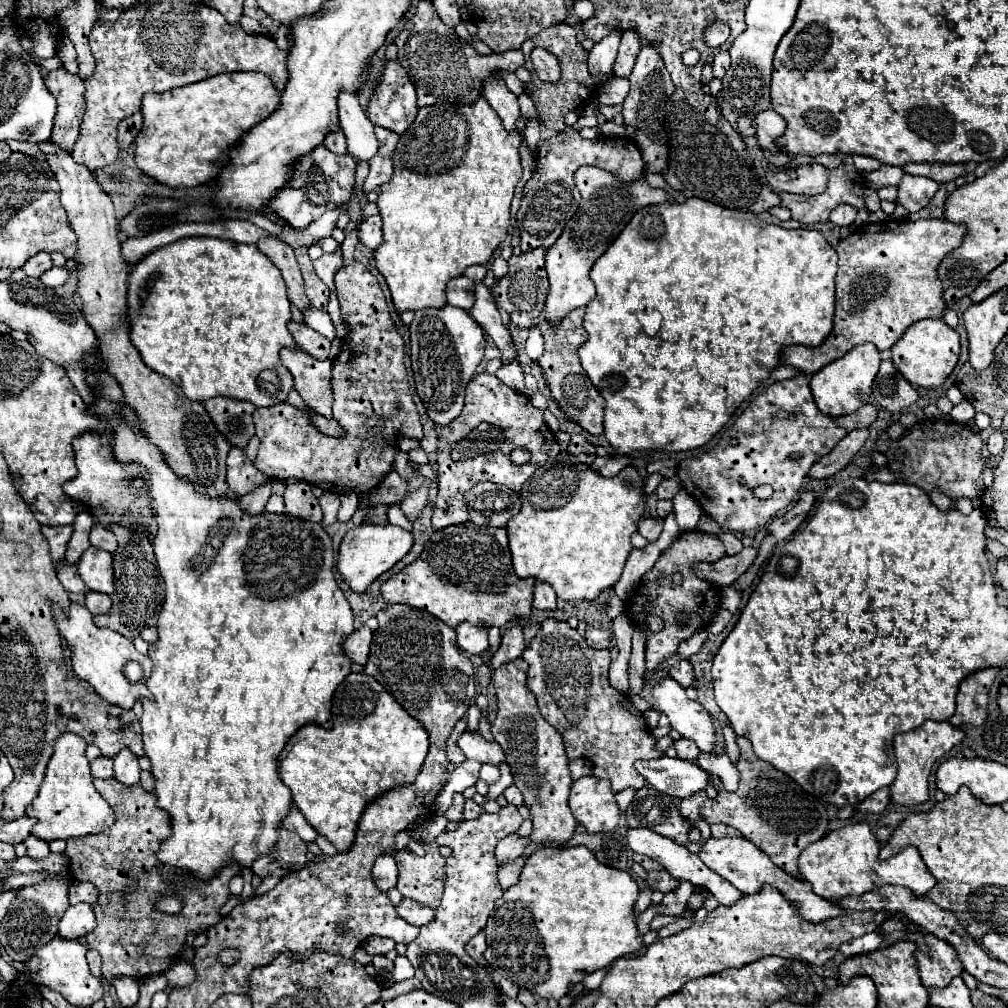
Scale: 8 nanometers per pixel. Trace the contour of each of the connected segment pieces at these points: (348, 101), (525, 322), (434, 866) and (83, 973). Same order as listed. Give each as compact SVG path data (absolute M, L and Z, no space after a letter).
M340 91L338 95L338 117L340 127L348 141L348 153L358 159L370 159L378 151L378 141L374 137L374 125L366 117L358 103L356 93Z
M532 249L526 253L520 253L518 257L514 255L512 259L508 259L508 273L500 279L496 279L494 287L492 287L492 295L496 299L496 303L510 315L510 321L516 327L532 327L542 309L544 309L544 301L548 295L548 277L546 277L546 269L544 269L544 249Z
M438 843L422 845L426 855L418 857L416 853L402 849L394 855L398 865L398 891L402 897L414 899L422 905L436 909L444 893L444 863L446 859L438 853Z
M56 935L50 943L46 943L32 959L28 959L28 969L38 973L38 981L58 993L72 1003L80 1007L90 1007L94 1001L102 997L102 983L90 973L88 961L86 961L86 947L78 939L66 939Z

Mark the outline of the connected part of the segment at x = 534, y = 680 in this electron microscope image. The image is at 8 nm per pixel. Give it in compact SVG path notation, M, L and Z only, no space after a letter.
M546 619L522 659L530 665L528 687L538 699L540 713L564 737L568 757L588 759L596 777L612 781L614 793L628 787L648 787L634 769L634 761L656 759L662 753L654 747L656 739L652 737L644 715L632 705L628 695L610 687L610 651L588 647L586 639L566 621Z

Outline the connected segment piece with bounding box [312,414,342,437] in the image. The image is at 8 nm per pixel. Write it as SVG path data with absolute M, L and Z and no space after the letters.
M314 414L312 416L312 422L324 435L334 435L334 437L338 437L338 435L342 433L342 429L340 429L340 425L338 425L338 421L335 419L326 419L319 414Z

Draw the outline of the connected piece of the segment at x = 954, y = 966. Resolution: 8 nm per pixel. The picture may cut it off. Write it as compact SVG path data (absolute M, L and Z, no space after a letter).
M932 933L924 935L928 951L916 951L918 971L926 987L946 987L954 977L962 973L962 963L956 955L956 949L948 941L940 941Z

